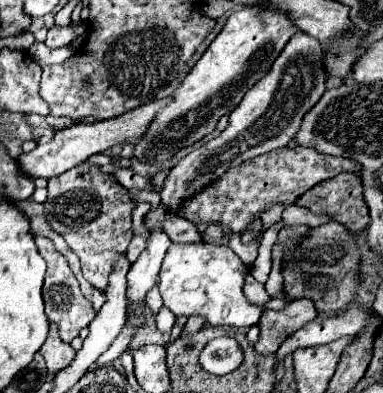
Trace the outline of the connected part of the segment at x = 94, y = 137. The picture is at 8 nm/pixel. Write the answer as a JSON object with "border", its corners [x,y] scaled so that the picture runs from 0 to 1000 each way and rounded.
{"border":[[[446,247],[394,257],[373,272],[358,272],[337,288],[321,288],[316,298],[253,308],[243,318],[191,318],[185,328],[164,328],[164,333],[144,338],[144,349],[123,369],[97,369],[81,389],[55,389],[44,399],[50,425],[55,425],[55,435],[65,435],[86,450],[159,445],[164,435],[201,425],[206,415],[217,415],[227,399],[238,399],[248,389],[269,389],[300,369],[321,369],[326,359],[347,359],[347,354],[373,349],[373,338],[384,338],[384,318],[394,318],[394,308],[405,303],[405,288],[415,288],[415,277],[426,277],[426,267],[436,267],[436,257],[446,257]]]}

